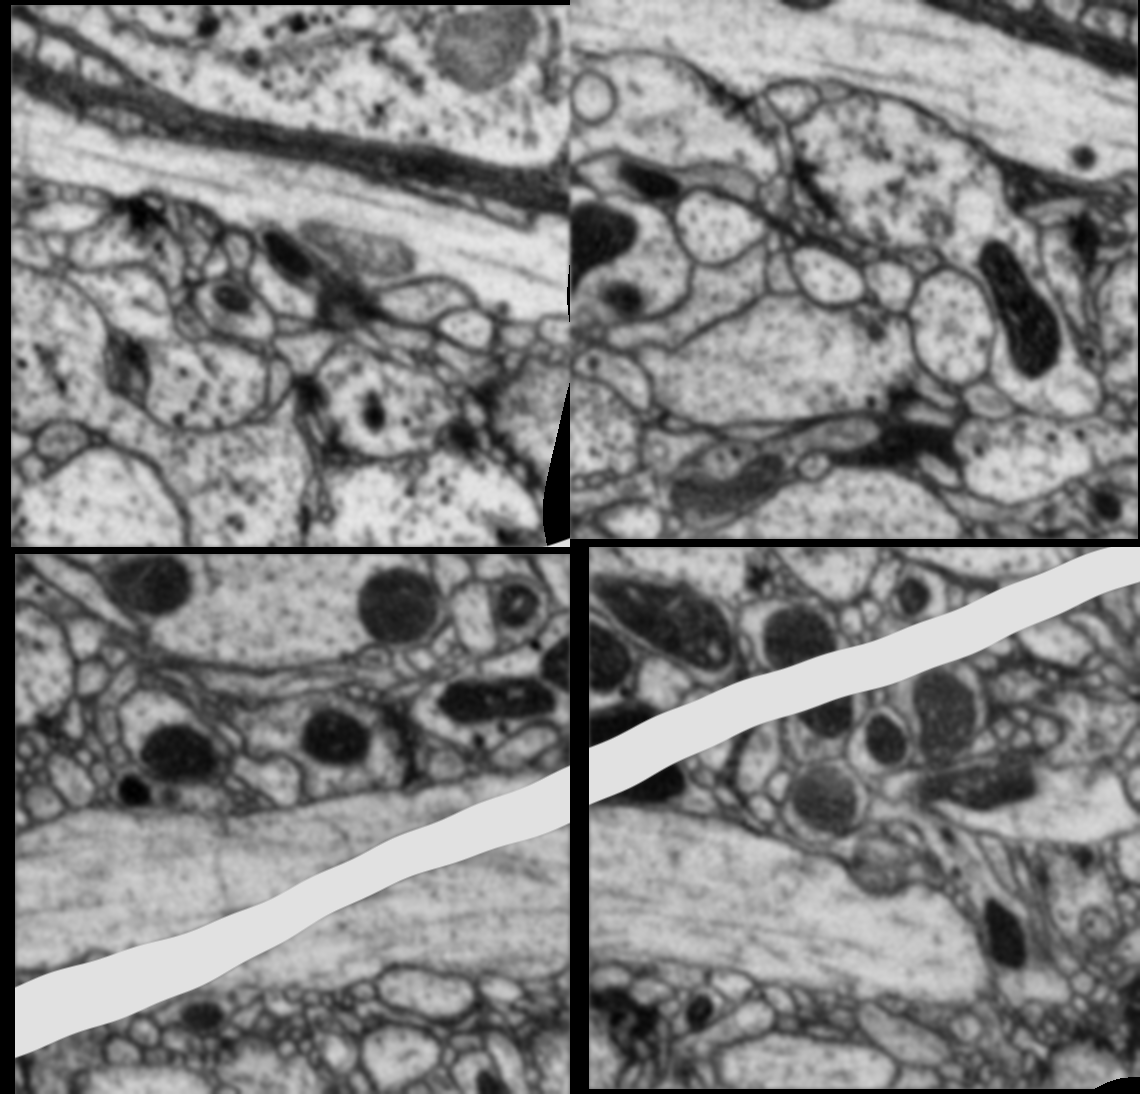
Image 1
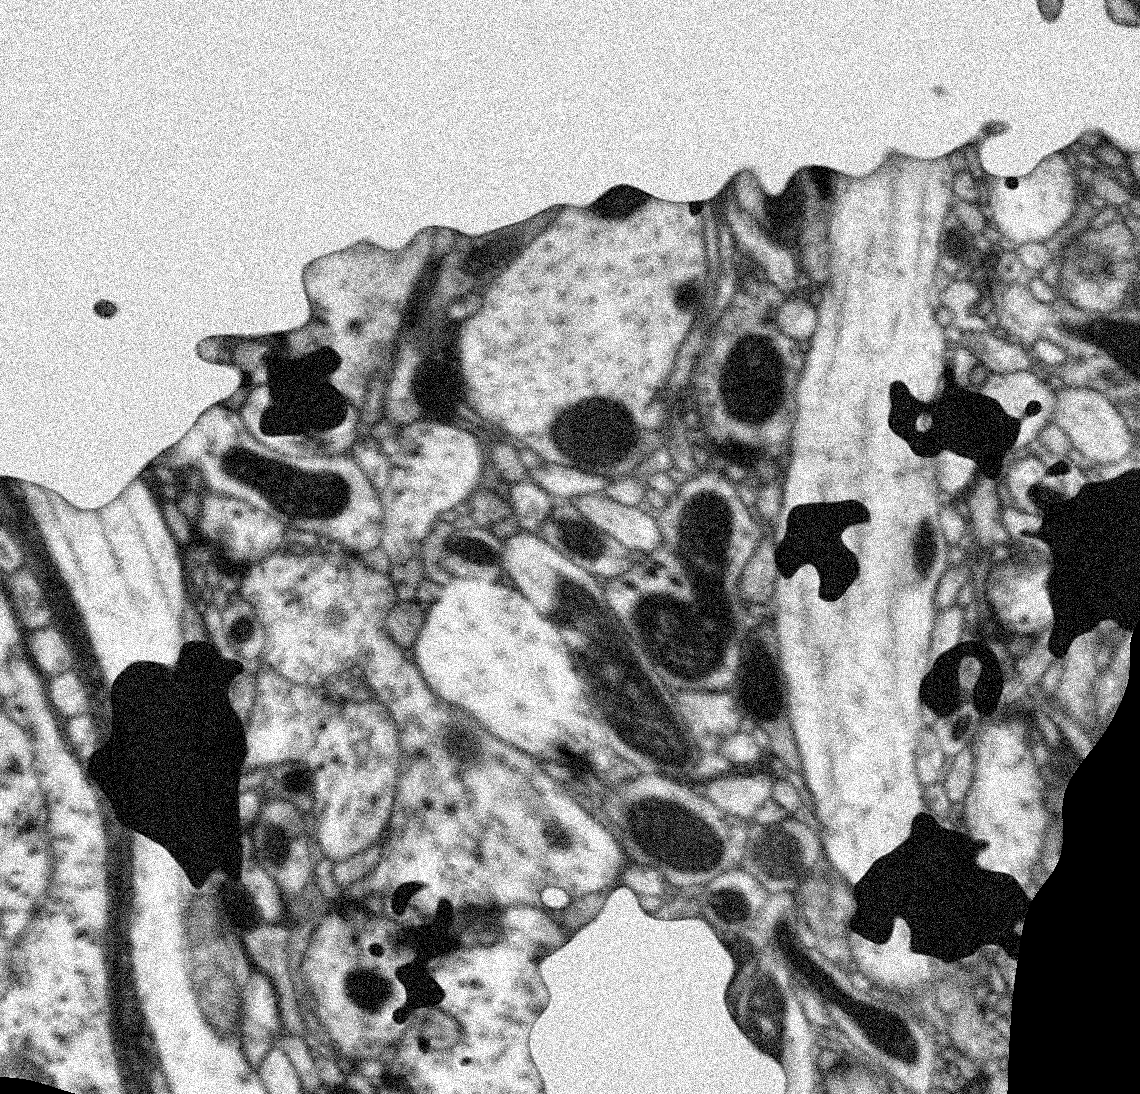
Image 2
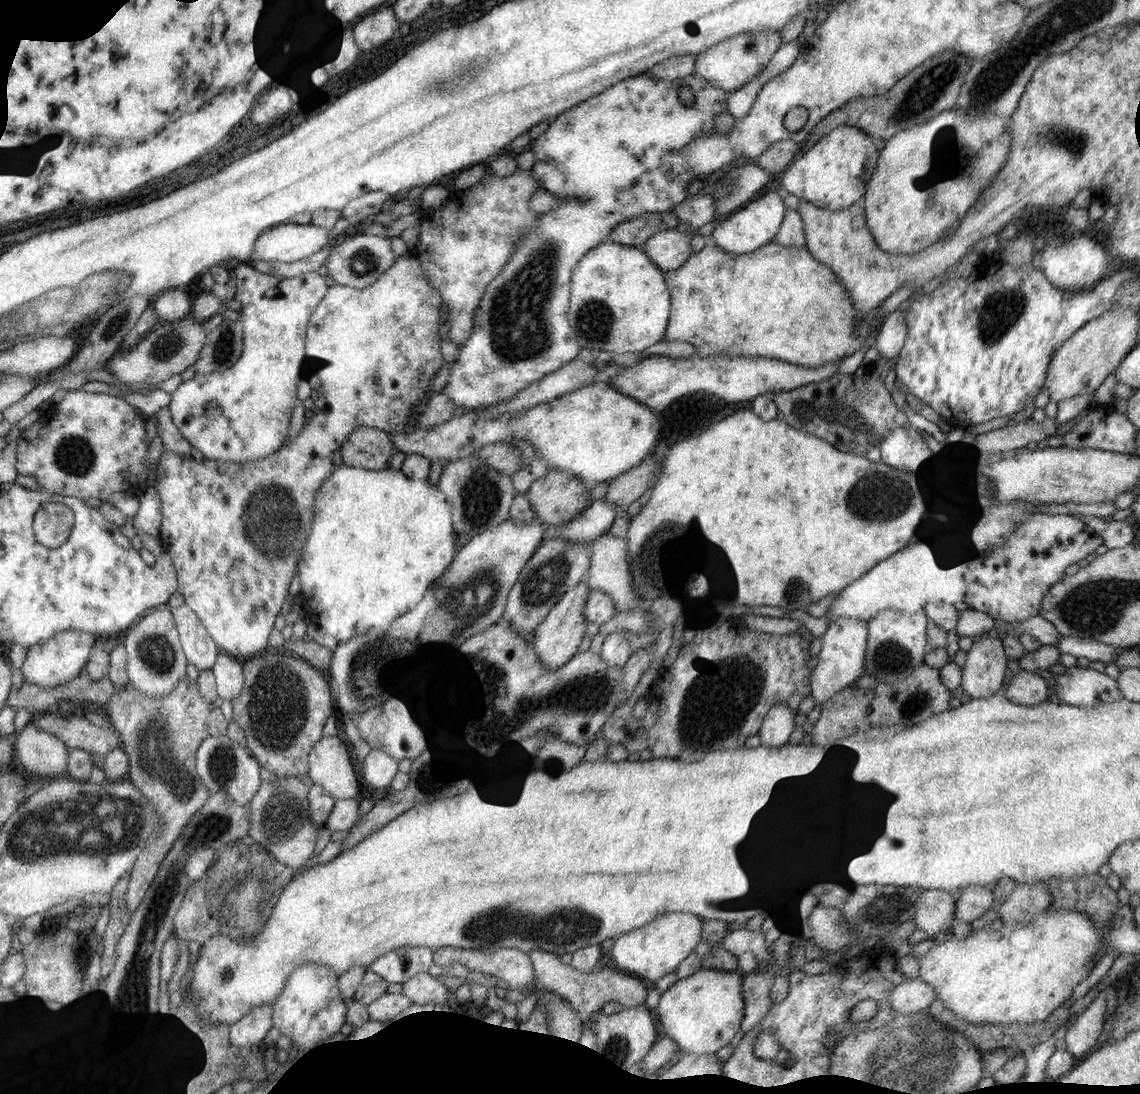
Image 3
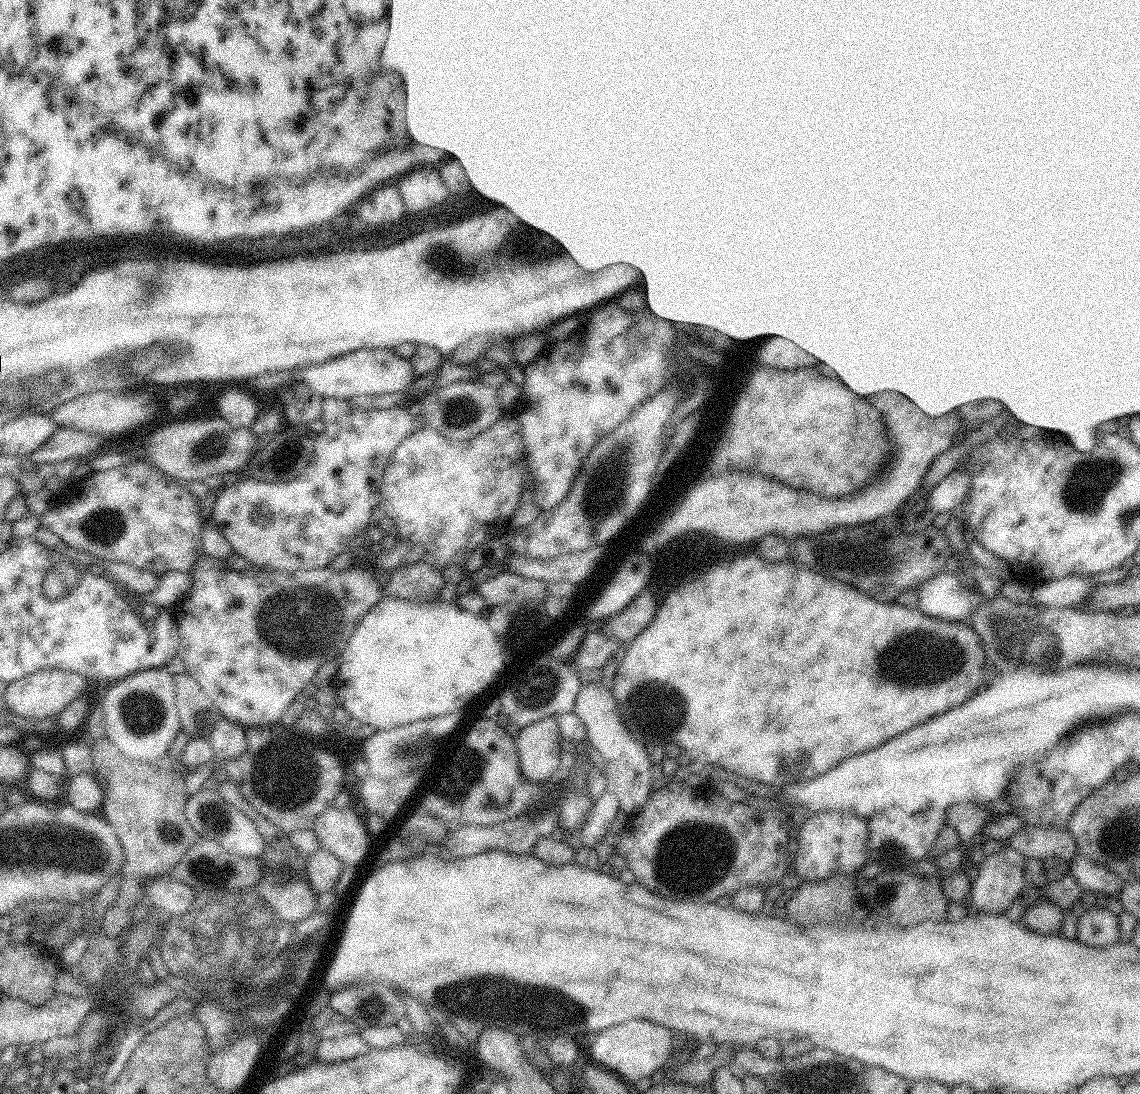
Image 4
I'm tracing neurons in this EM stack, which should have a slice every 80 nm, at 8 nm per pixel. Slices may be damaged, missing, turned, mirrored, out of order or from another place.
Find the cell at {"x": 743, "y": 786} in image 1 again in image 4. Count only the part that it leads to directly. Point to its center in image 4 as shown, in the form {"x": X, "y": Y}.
{"x": 345, "y": 833}

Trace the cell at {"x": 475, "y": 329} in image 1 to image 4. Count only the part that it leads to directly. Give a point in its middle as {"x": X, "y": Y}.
{"x": 21, "y": 438}

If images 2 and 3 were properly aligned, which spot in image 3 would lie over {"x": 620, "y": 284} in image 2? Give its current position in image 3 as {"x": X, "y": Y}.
{"x": 794, "y": 529}

